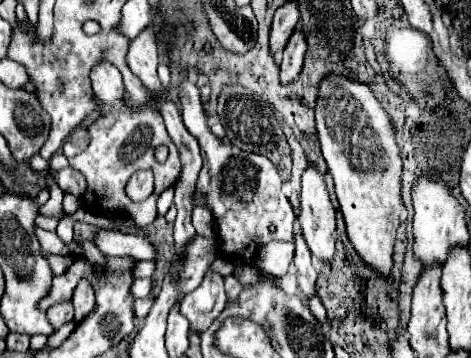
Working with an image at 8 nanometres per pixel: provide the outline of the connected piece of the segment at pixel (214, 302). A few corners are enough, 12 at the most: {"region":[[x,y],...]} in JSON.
{"region":[[224,278],[206,280],[184,296],[180,312],[204,332],[226,306]]}

